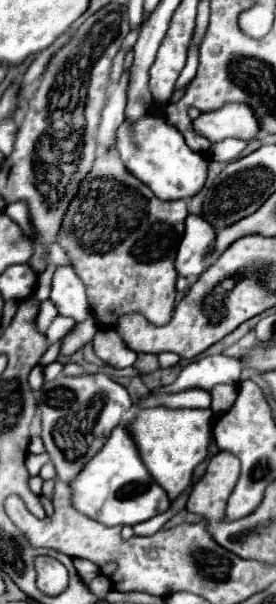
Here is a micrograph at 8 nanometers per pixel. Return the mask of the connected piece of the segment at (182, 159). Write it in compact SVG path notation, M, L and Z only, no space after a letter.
M147 112L139 122L127 122L125 118L117 128L115 140L127 170L135 174L135 178L139 178L143 184L147 184L155 196L163 200L179 200L189 198L203 188L209 160L203 154L193 152L185 144L185 138L179 134L179 130L169 126L161 112Z

